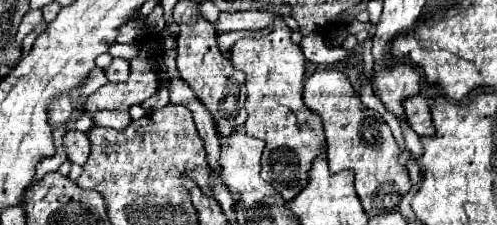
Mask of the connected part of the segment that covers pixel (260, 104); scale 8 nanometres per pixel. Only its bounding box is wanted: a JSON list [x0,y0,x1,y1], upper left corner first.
[231,18,327,202]

